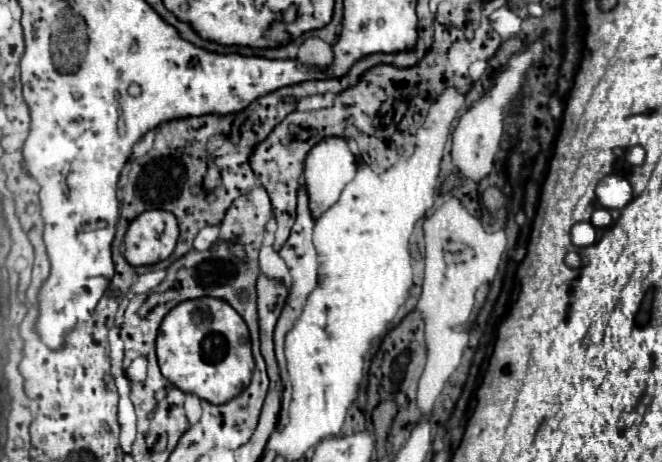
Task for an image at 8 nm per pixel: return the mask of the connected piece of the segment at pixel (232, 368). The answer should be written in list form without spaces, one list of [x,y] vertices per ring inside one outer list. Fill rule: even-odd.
[[[196,298],[180,302],[162,320],[156,354],[162,376],[182,392],[196,394],[210,404],[226,404],[248,384],[254,370],[250,334],[242,316],[224,300]]]

